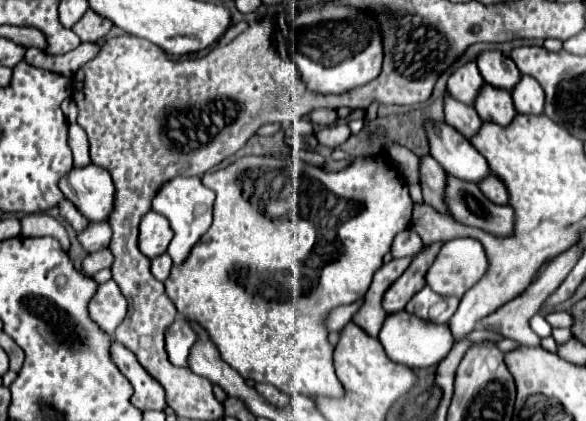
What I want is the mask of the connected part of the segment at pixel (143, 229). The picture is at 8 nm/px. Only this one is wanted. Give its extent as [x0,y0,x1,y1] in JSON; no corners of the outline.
[139,212,173,258]

